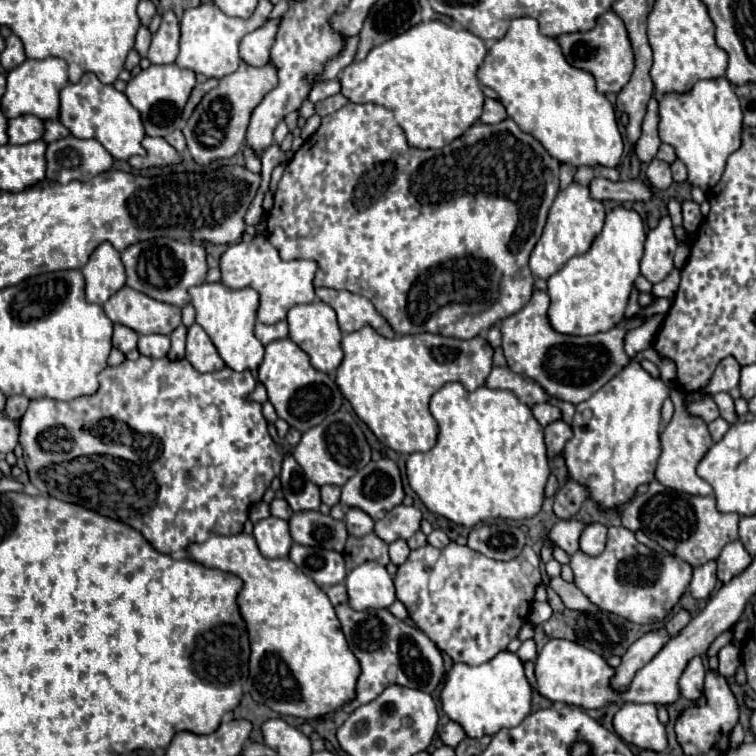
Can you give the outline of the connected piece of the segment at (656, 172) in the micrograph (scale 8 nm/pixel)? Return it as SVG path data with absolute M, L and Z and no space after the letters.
M653 160L651 164L649 164L649 168L647 168L647 180L655 186L655 188L659 188L659 190L665 190L665 188L669 188L671 186L671 168L669 168L669 164L667 162L663 162L663 160Z

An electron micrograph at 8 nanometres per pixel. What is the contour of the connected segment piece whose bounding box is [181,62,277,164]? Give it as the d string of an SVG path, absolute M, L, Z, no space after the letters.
M245 62L239 64L237 72L219 80L219 86L203 96L203 100L193 110L185 128L181 130L187 148L197 164L211 164L219 158L231 158L245 144L245 134L249 126L251 112L263 100L263 96L277 86L275 68L271 64L255 68Z

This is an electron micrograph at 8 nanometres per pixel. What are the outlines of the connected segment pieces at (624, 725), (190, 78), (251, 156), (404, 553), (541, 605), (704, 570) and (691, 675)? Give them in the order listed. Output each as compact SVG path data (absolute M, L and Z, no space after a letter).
M625 702L613 718L613 728L627 744L633 744L641 750L663 752L669 746L667 730L657 718L655 704Z
M151 64L147 70L141 70L127 82L125 96L139 110L145 124L147 136L167 136L169 132L181 128L183 106L195 86L195 72L183 70L177 64Z
M249 146L243 148L243 156L245 156L245 168L247 168L247 170L251 170L251 172L261 172L261 158L259 158Z
M395 540L395 542L389 544L389 556L391 556L391 562L397 564L397 566L401 566L401 564L407 560L409 552L411 552L411 550L409 550L409 546L407 546L405 540Z
M533 602L531 608L529 608L529 616L527 616L527 620L533 622L533 624L537 626L537 624L545 622L549 616L551 616L551 606L549 606L547 602Z
M707 562L703 566L693 568L693 580L689 584L689 592L693 598L709 598L711 590L717 584L717 576L715 576L715 562Z
M695 656L693 660L689 660L689 664L687 664L687 668L679 680L681 694L687 700L697 700L701 694L701 688L703 688L703 678L705 678L703 660L701 660L701 656Z

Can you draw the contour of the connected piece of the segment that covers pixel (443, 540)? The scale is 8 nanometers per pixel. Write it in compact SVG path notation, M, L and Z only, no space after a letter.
M433 530L433 532L427 536L427 542L429 542L431 546L435 546L435 548L445 548L451 540L447 538L445 532L441 532L441 530Z

